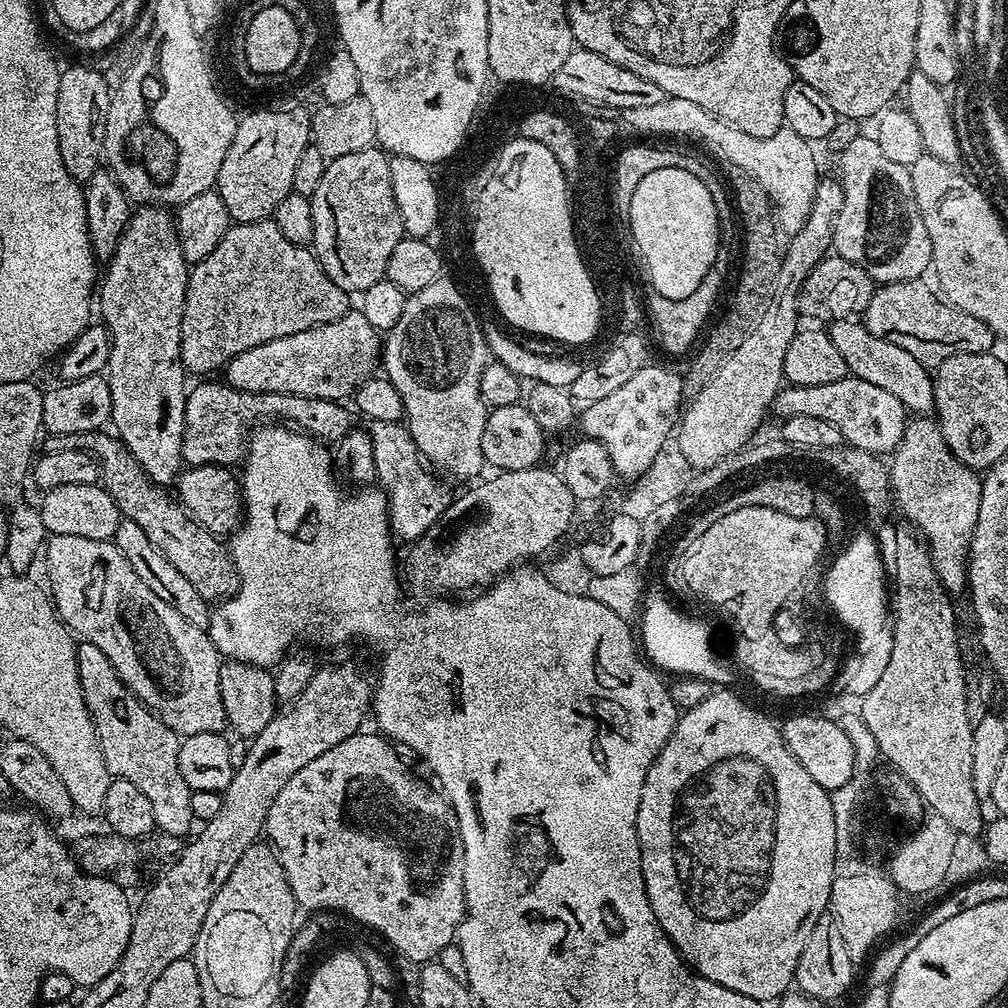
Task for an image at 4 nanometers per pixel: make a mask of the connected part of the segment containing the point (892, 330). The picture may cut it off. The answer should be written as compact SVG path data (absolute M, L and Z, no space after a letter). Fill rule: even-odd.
M921 278L880 284L871 293L873 296L864 308L863 329L870 335L894 342L894 346L902 346L902 350L914 354L914 358L918 358L918 362L925 366L940 364L954 354L989 351L993 347L992 340L994 341L990 326L966 314L962 309L952 307L947 299L937 295L933 285L928 285L926 281L927 279Z

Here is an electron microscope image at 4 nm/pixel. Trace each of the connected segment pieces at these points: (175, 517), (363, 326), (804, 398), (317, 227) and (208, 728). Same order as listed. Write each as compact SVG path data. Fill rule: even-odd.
M107 431L83 432L62 436L48 436L42 446L47 452L60 449L74 449L88 452L100 466L102 487L114 498L121 517L130 522L138 522L152 543L163 556L194 585L194 590L207 602L219 602L235 592L240 584L234 562L230 559L221 537L192 519L171 495L167 496L161 485L152 481L144 468L130 454L123 440ZM221 540L221 544L220 544Z
M349 310L332 322L319 324L310 330L290 334L286 338L274 338L262 346L254 346L238 354L223 369L223 379L239 392L258 392L261 394L287 394L305 396L315 400L335 400L344 402L367 380L377 375L382 364L382 334L366 319L366 314L358 310Z
M851 374L843 376L838 382L826 382L822 386L794 384L781 387L774 401L774 412L780 418L822 418L822 422L830 422L830 426L837 428L848 444L881 458L892 454L902 442L906 423L906 410L902 402L894 398L894 394Z
M373 146L366 150L358 150L358 154L342 154L342 158L334 158L327 161L322 174L322 182L318 182L318 190L314 190L314 194L310 199L312 201L312 209L314 210L314 238L312 239L311 247L315 251L322 270L333 280L338 288L349 294L359 294L369 289L370 286L374 286L374 282L385 279L384 271L386 270L386 262L390 262L390 253L393 252L394 246L398 246L398 242L404 239L406 235L404 223L398 214L398 206L394 202L394 186L390 182L389 153Z
M74 534L49 535L42 548L42 564L43 560L44 568L48 571L46 588L54 601L56 615L64 621L65 628L79 637L83 643L98 646L98 650L102 650L102 654L106 654L106 658L110 660L110 666L114 666L118 678L162 723L170 726L170 730L174 730L181 738L203 732L223 733L225 731L226 721L222 710L222 694L220 693L222 657L219 650L216 649L205 629L194 626L194 622L186 622L186 618L182 618L182 614L178 614L178 610L174 610L174 606L162 602L162 598L158 598L158 594L154 594L154 590L150 590L150 586L146 586L146 582L142 582L142 578L138 578L138 574L134 574L134 566L130 566L130 562L126 562L126 554L122 554L122 550L118 550L118 546L112 540L78 538Z

